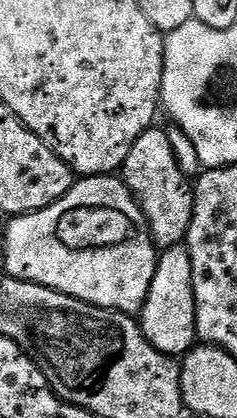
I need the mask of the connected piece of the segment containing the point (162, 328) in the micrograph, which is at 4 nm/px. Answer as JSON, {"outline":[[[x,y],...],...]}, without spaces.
{"outline":[[[187,247],[165,248],[159,253],[144,309],[138,313],[140,331],[159,352],[173,358],[183,357],[197,343],[196,299],[192,289],[192,267]]]}

